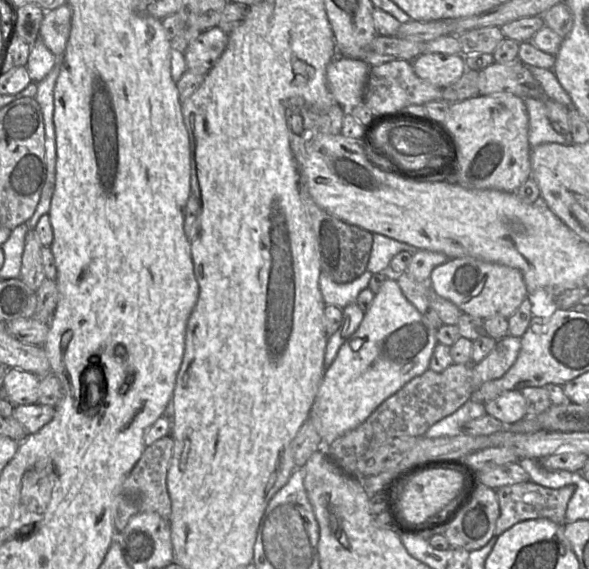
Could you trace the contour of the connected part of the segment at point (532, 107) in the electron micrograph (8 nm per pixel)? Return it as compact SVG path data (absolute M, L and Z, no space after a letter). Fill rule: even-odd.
M523 99L529 118L528 140L531 148L545 143L569 143L569 135L562 135L554 130L547 116L547 109L542 99Z

